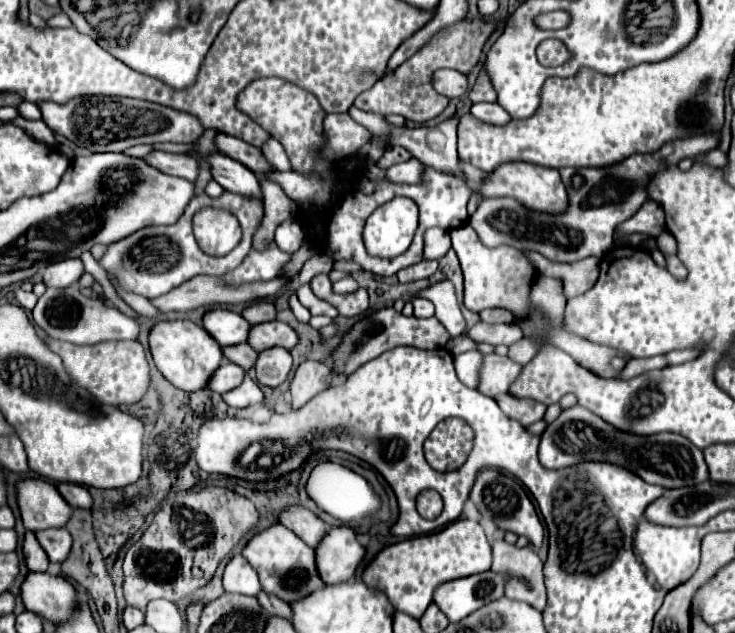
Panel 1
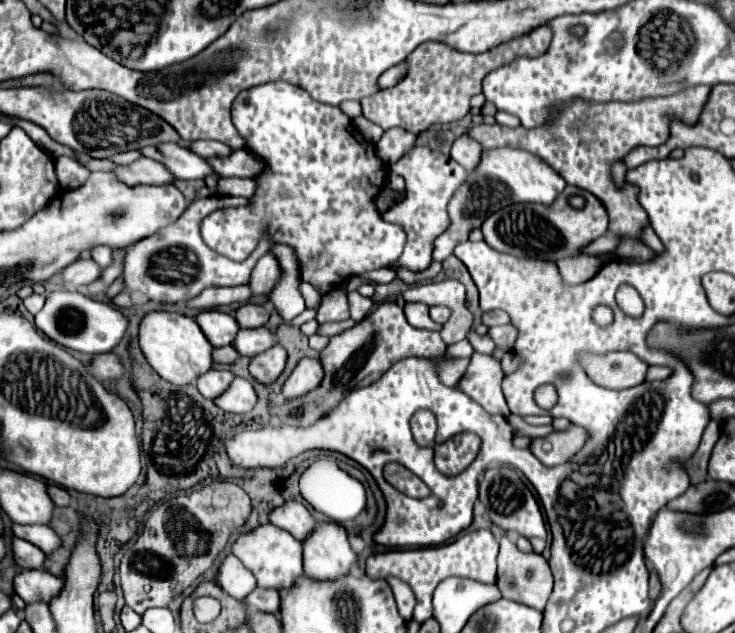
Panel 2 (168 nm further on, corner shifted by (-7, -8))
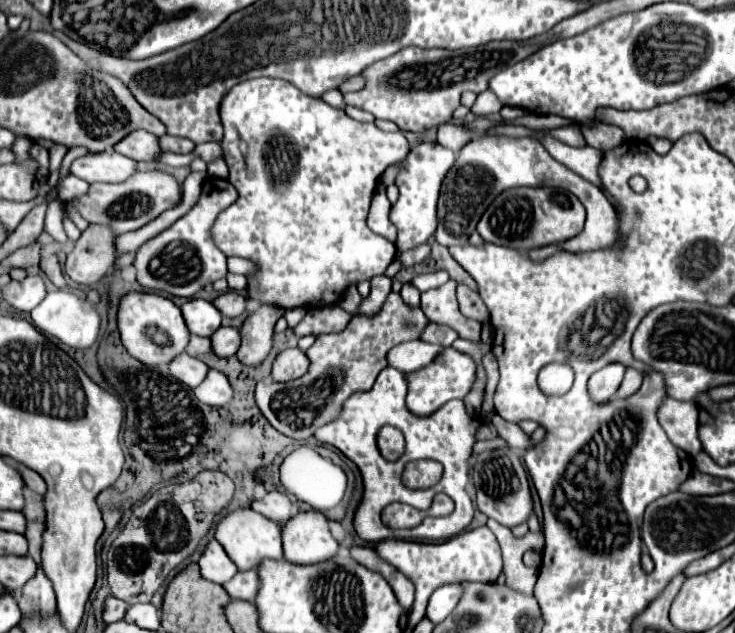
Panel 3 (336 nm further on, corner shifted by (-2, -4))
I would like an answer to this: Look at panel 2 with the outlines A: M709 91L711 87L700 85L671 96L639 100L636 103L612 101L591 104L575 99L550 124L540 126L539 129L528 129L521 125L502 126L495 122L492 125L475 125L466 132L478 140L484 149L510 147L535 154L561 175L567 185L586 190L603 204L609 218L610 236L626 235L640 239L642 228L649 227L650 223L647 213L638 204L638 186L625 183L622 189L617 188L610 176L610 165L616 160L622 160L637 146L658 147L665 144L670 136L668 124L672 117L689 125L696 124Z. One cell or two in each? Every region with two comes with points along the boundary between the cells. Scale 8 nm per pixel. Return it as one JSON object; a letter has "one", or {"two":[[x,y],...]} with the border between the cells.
{"A":"one"}

